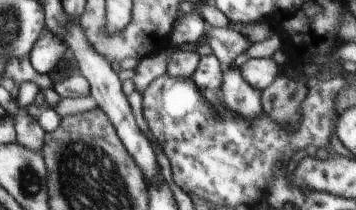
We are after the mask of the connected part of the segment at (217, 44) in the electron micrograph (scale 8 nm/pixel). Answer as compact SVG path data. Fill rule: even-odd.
M214 27L206 30L208 46L212 48L214 56L221 62L223 70L226 70L234 62L237 56L244 54L254 42L251 42L241 32L234 29Z

